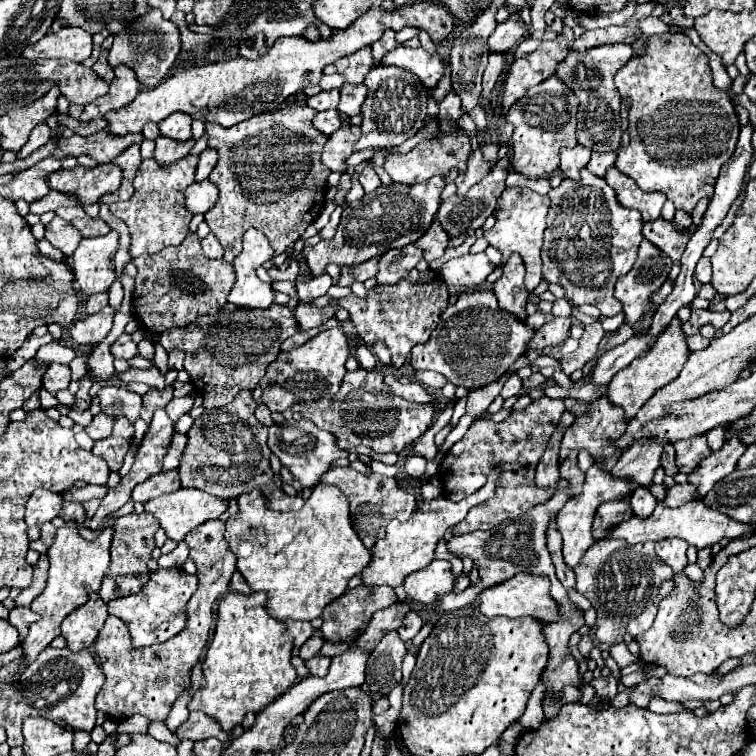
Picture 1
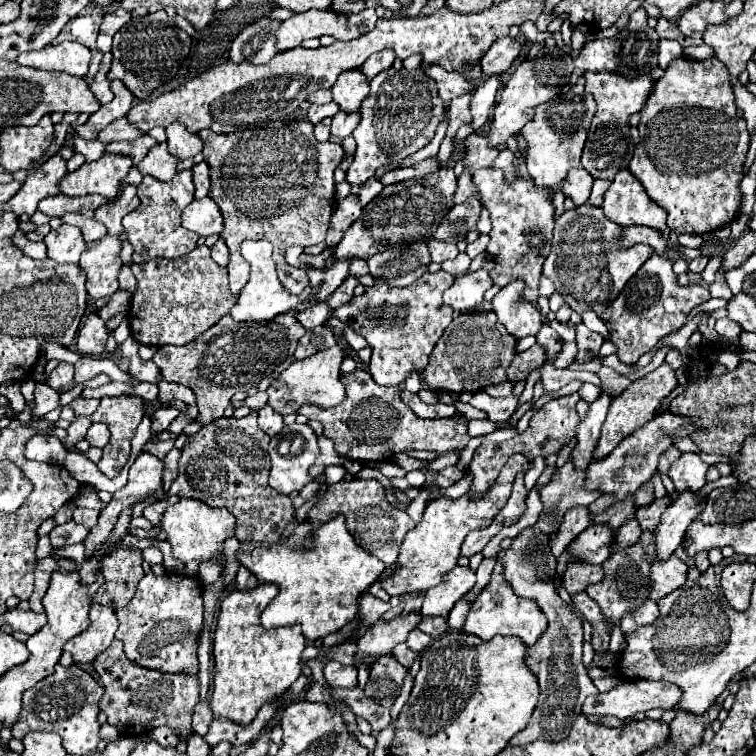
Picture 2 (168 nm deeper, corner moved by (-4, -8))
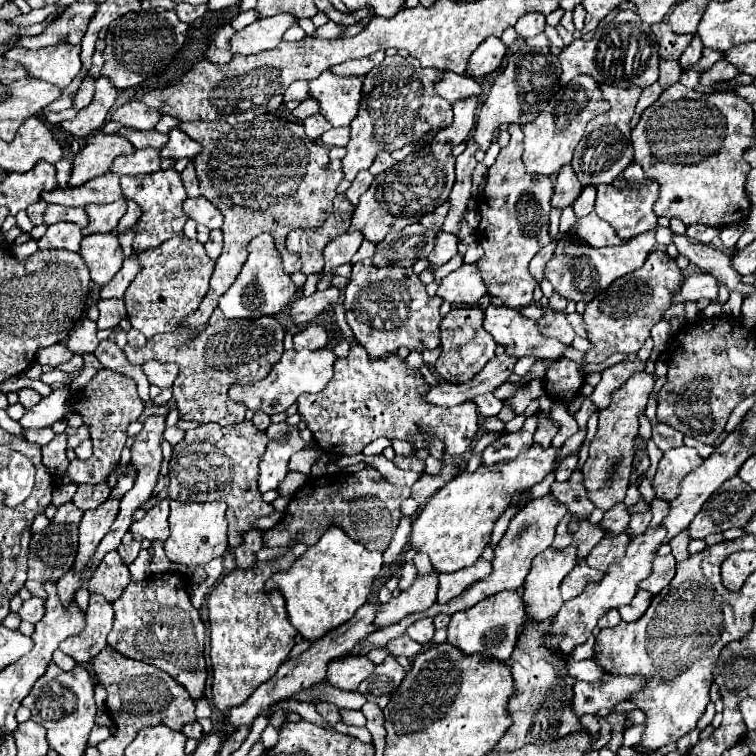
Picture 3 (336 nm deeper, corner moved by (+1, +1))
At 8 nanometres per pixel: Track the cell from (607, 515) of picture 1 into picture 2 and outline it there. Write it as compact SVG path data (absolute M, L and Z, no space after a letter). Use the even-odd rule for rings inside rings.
M594 524L588 526L566 550L562 556L556 558L556 574L554 584L556 588L562 584L564 570L568 566L568 560L582 560L588 564L602 564L610 556L610 544L614 540L614 530L610 530L606 524Z

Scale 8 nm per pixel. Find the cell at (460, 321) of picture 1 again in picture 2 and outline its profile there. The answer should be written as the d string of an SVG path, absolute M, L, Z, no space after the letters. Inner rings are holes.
M494 312L470 314L470 330L450 328L440 338L432 352L430 364L422 372L424 380L432 390L452 392L478 392L490 384L506 382L506 370L514 358L514 346L516 338L506 332Z

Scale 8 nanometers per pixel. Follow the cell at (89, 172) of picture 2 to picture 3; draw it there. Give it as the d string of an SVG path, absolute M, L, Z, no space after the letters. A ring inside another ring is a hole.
M95 133L87 137L85 147L73 159L73 171L69 179L69 187L77 187L87 183L93 177L107 173L113 165L113 159L119 155L133 153L133 145L119 135L103 135Z

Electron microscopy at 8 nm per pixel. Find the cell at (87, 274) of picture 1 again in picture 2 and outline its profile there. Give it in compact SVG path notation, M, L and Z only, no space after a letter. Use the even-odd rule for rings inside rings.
M104 236L102 240L96 242L88 242L86 244L86 252L82 252L80 258L80 268L86 272L86 290L92 298L106 298L112 296L118 290L118 274L122 268L122 260L120 260L120 240L118 236Z

